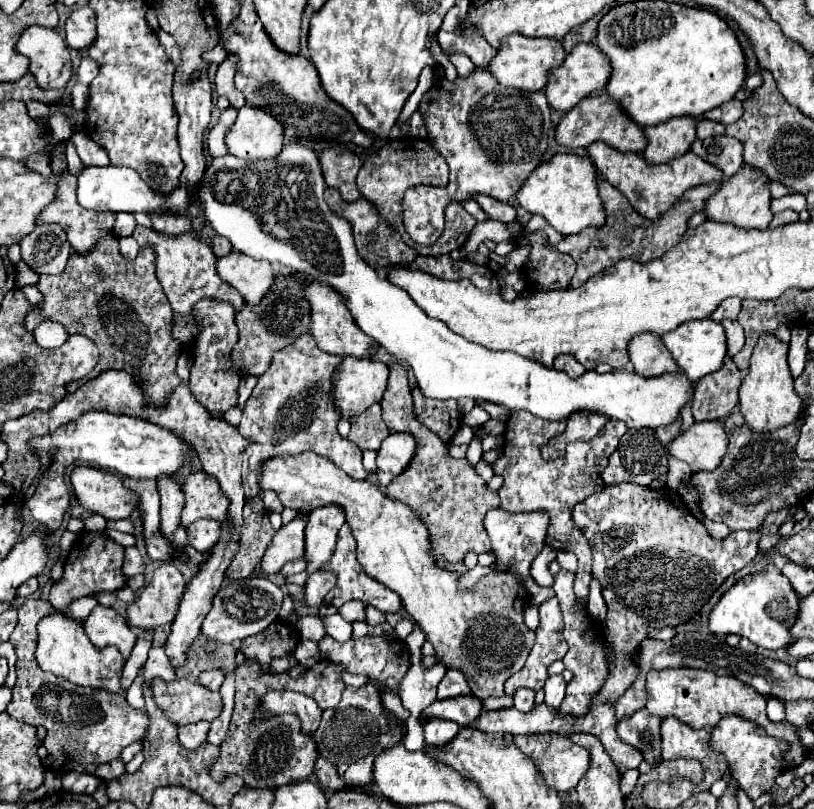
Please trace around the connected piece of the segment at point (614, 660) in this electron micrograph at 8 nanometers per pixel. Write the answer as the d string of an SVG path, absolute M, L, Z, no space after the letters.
M622 482L622 484L614 484L614 486L606 486L604 490L588 496L586 500L582 500L580 504L574 506L572 510L572 518L576 522L576 526L584 532L584 536L590 540L592 552L594 552L594 562L592 562L592 576L600 582L602 586L602 596L608 608L608 616L604 622L604 640L608 644L608 678L602 686L602 690L596 694L596 698L592 698L590 710L586 716L582 718L572 718L568 714L562 714L560 710L552 710L548 708L544 702L540 706L536 706L530 712L518 712L516 708L508 708L508 710L492 710L488 714L484 714L484 718L480 718L480 722L474 722L472 726L476 726L478 730L496 734L496 732L504 732L504 734L532 734L532 732L556 732L556 734L592 734L596 736L604 748L608 750L608 756L612 758L612 762L616 764L616 768L620 770L620 774L624 774L630 768L638 768L638 764L644 760L642 754L620 740L620 736L616 734L616 712L614 712L614 704L616 700L628 690L628 686L636 680L638 676L638 666L636 666L636 654L640 650L640 642L648 638L648 628L664 628L664 626L680 626L686 624L688 620L692 620L700 608L708 602L708 598L716 592L716 588L722 586L722 582L734 574L736 570L744 568L746 564L750 564L754 560L754 556L758 554L758 542L764 534L770 534L770 530L778 530L784 522L784 518L788 514L792 514L794 510L780 510L780 514L768 514L768 522L764 524L764 530L760 530L760 534L736 534L732 532L726 540L714 540L706 526L702 522L698 522L692 512L686 508L684 514L684 500L680 498L680 494L676 494L670 488L648 488L648 486L638 486L632 482Z

